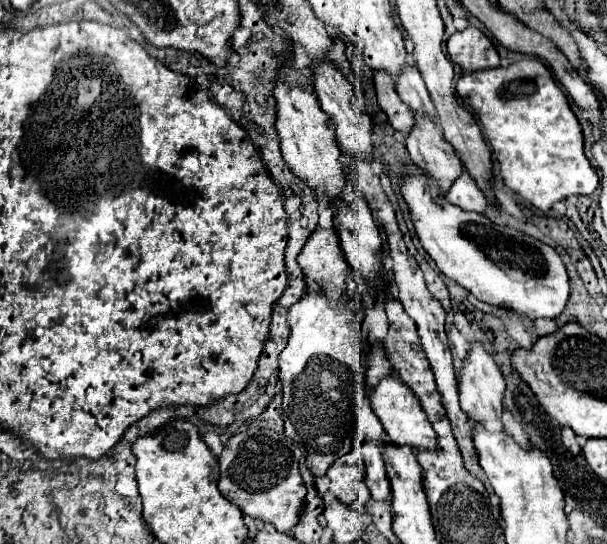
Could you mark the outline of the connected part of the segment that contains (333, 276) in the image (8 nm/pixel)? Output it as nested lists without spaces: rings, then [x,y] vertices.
[[[317,228],[297,256],[297,262],[303,268],[303,274],[315,280],[329,300],[339,302],[343,298],[347,290],[349,264],[333,228]]]

